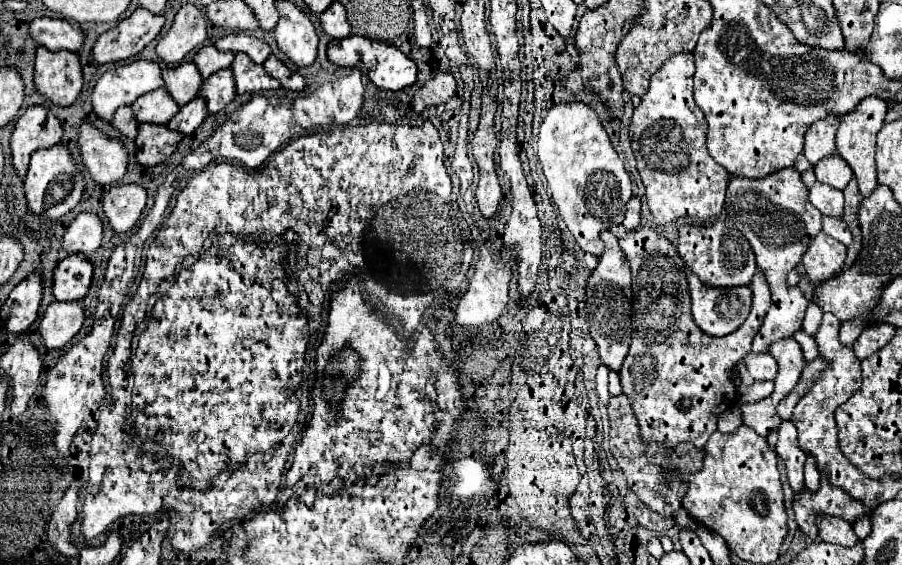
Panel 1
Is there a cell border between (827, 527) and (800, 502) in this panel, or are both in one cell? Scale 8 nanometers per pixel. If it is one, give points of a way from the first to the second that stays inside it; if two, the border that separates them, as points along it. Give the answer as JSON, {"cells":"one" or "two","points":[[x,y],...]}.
{"cells":"two","points":[[817,540],[817,517],[819,513],[829,514],[830,516],[837,516],[838,518],[843,518],[844,520],[847,520],[851,523]]}

